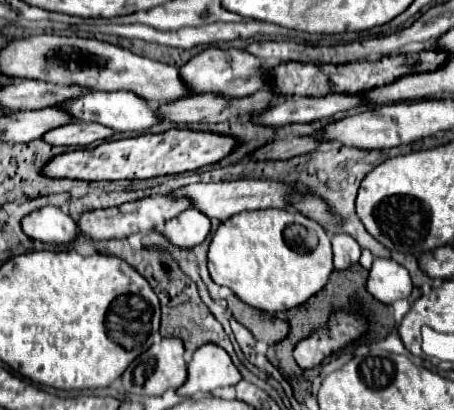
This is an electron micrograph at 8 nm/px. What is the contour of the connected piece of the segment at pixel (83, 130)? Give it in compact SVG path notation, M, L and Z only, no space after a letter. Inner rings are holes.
M72 123L64 127L56 127L54 131L48 131L42 139L46 139L52 145L62 145L62 147L88 147L94 141L104 141L112 137L116 131L102 127L100 123Z

